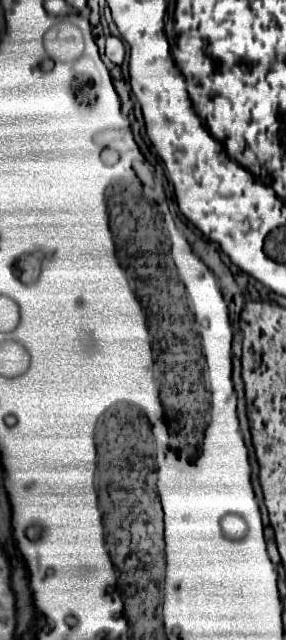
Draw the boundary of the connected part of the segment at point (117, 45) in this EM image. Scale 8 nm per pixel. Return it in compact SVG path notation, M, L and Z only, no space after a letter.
M109 35L109 37L107 37L107 49L105 49L105 55L107 55L115 65L121 65L123 59L125 59L125 43L123 43L119 37Z

